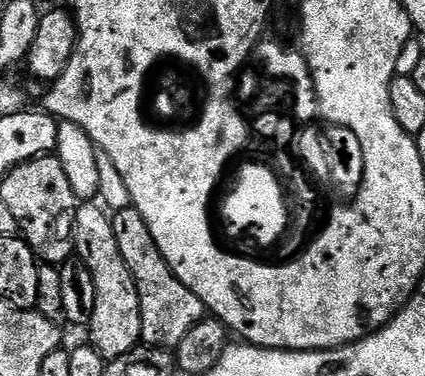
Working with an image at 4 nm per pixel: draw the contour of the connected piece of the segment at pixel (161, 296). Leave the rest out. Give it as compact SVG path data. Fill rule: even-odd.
M130 205L111 215L114 228L114 240L118 240L118 252L122 252L122 260L126 260L126 268L130 268L130 276L134 276L134 284L138 288L138 304L142 316L142 332L140 341L146 346L157 346L163 350L172 350L201 322L206 311L202 300L174 276L170 264L162 256L158 244L154 244L154 236L150 236L150 228L146 220L142 220L142 212Z

